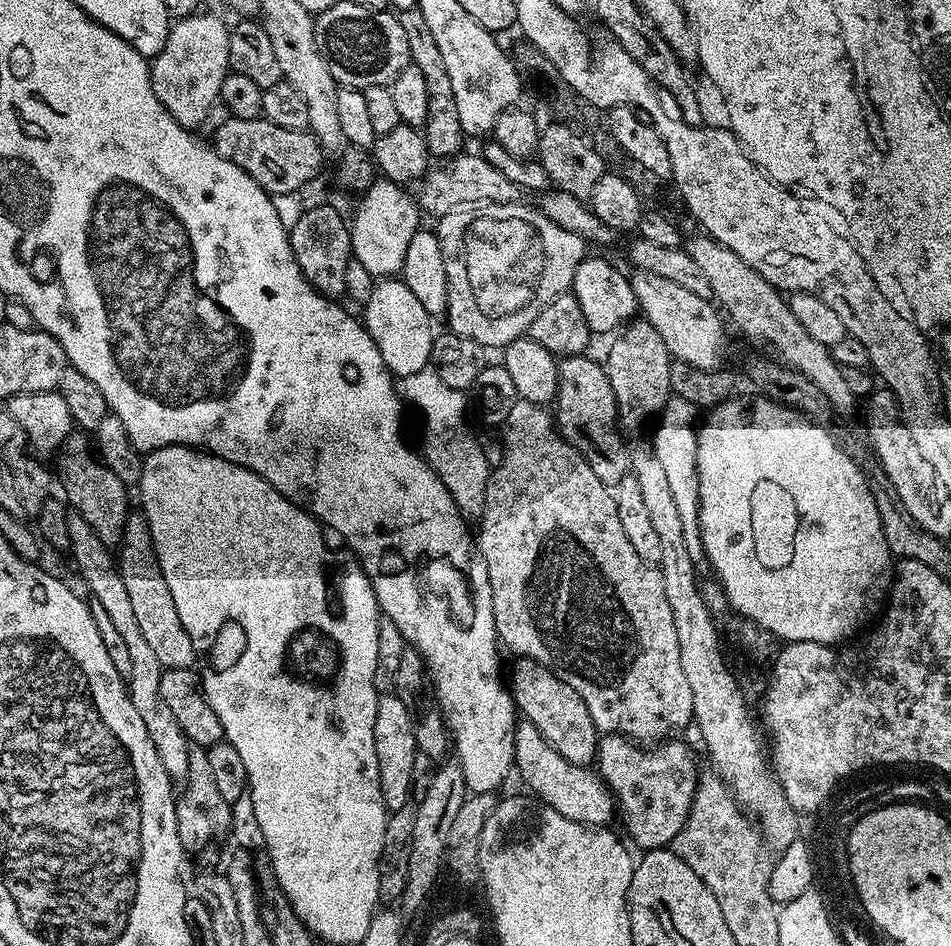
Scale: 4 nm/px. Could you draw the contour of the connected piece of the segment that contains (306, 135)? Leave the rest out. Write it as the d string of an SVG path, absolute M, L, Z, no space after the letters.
M224 118L216 128L214 139L216 152L230 162L234 162L258 186L262 186L273 197L288 196L308 184L320 172L320 163L326 156L319 140L308 130L286 130L274 122L265 120L247 120L246 118Z

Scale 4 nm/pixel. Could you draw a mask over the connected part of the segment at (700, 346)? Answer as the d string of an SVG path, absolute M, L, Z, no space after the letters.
M636 268L633 273L630 279L637 309L642 313L643 319L648 320L654 330L658 330L673 361L682 360L699 368L721 367L725 324L721 313L708 300L698 298L698 294L678 286L678 282L670 282L670 278L661 278L659 274L650 274L641 268Z

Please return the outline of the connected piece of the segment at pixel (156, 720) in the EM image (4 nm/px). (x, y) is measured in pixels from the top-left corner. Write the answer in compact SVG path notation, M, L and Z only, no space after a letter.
M69 511L68 525L70 526L70 546L67 551L72 555L72 560L76 563L85 586L88 587L87 595L97 600L106 609L106 615L112 619L118 634L126 641L131 659L130 678L126 681L130 702L134 702L134 710L138 710L138 715L142 717L142 723L154 742L154 750L158 750L158 758L162 758L162 766L166 766L168 777L173 782L183 781L185 774L190 770L190 745L186 734L182 734L182 726L178 726L178 718L174 718L170 706L162 702L160 691L165 669L158 662L154 649L146 643L142 629L138 626L138 621L134 619L134 610L130 607L126 585L122 583L117 557L113 549L106 547L102 538L94 534L90 522L86 522L86 518L82 518L77 512Z

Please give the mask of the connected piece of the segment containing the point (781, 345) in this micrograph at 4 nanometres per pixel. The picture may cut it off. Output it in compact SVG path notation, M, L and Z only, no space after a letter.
M699 234L692 241L687 241L686 250L694 262L698 262L698 270L706 274L710 282L710 290L715 303L726 313L727 319L736 323L736 328L744 336L749 336L754 343L772 344L777 357L783 363L788 364L794 370L806 374L814 386L822 390L822 394L828 400L828 405L833 413L840 418L848 418L858 404L858 397L850 394L850 385L842 379L842 367L833 358L829 345L822 342L814 342L802 322L790 314L790 306L787 299L779 296L777 285L770 283L762 274L758 274L734 250L730 250L724 244L719 244L707 234Z

